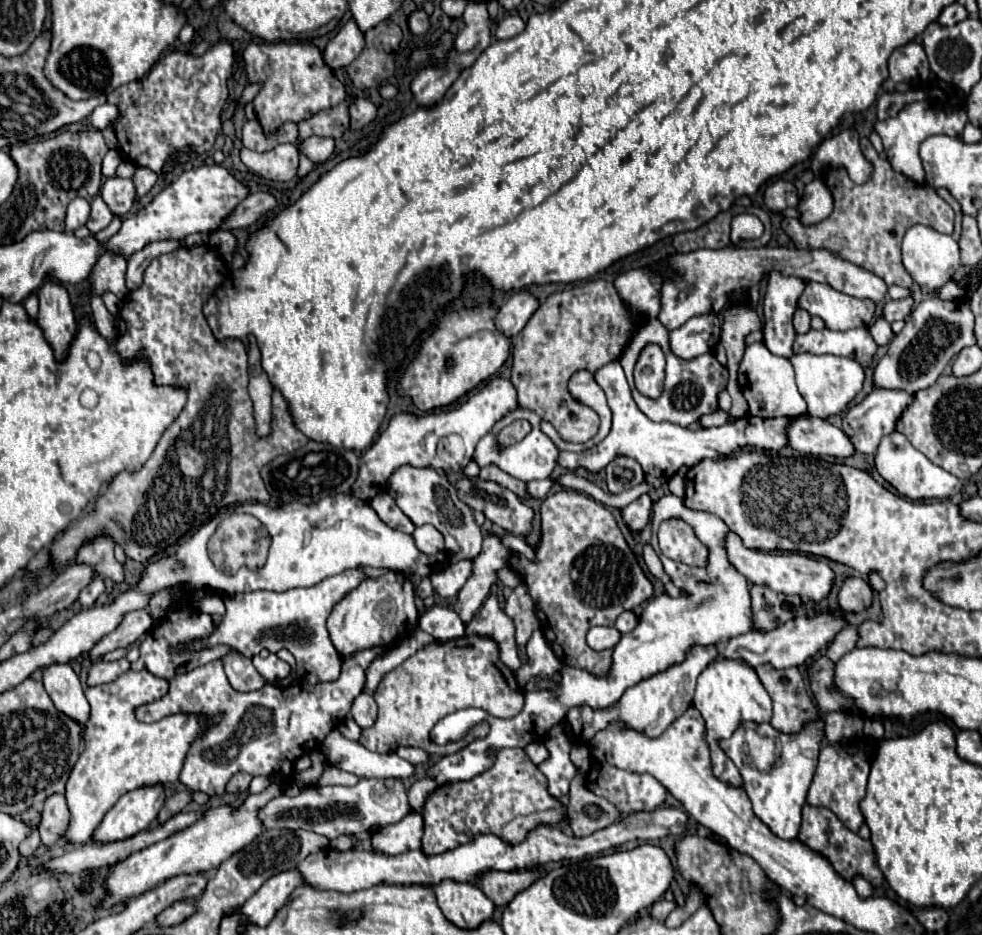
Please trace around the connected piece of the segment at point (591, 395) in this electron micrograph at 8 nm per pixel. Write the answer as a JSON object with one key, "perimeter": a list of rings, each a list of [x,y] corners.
{"perimeter":[[[578,371],[572,375],[570,383],[568,383],[568,391],[574,399],[580,399],[580,403],[584,405],[590,405],[598,417],[600,417],[600,429],[598,433],[586,441],[586,443],[566,443],[558,437],[558,433],[554,431],[554,427],[550,423],[542,423],[542,431],[554,441],[554,445],[560,449],[560,451],[584,451],[584,449],[590,449],[594,447],[596,443],[600,443],[612,429],[612,411],[606,403],[606,395],[604,391],[600,389],[600,385],[594,381],[594,375],[588,373],[588,371]]]}

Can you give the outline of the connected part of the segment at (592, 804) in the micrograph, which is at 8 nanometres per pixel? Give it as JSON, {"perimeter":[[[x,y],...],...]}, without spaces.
{"perimeter":[[[584,765],[578,769],[578,777],[570,783],[570,803],[568,803],[568,823],[576,837],[586,837],[606,825],[614,825],[620,819],[620,811],[604,797],[594,795],[584,787]]]}

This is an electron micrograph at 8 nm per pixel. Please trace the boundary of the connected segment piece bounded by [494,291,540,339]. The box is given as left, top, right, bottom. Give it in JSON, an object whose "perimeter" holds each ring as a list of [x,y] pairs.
{"perimeter":[[[518,291],[510,295],[494,319],[496,329],[504,337],[512,339],[514,335],[518,335],[524,329],[524,325],[528,323],[532,313],[538,309],[538,305],[540,303],[528,291]]]}

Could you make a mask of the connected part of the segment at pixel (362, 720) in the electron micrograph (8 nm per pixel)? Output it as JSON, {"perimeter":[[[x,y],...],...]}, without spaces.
{"perimeter":[[[360,693],[354,699],[352,717],[362,729],[374,725],[374,721],[378,719],[378,707],[376,707],[376,701],[374,701],[374,697],[370,693]]]}

